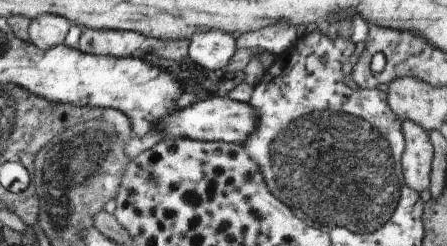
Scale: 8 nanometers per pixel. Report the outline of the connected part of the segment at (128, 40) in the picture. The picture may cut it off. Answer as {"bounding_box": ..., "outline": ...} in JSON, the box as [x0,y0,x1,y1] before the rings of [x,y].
{"bounding_box":[79,27,147,59],"outline":[[[81,27],[79,49],[87,55],[109,55],[117,59],[131,59],[131,55],[147,39],[141,33],[133,31],[93,31]]]}

